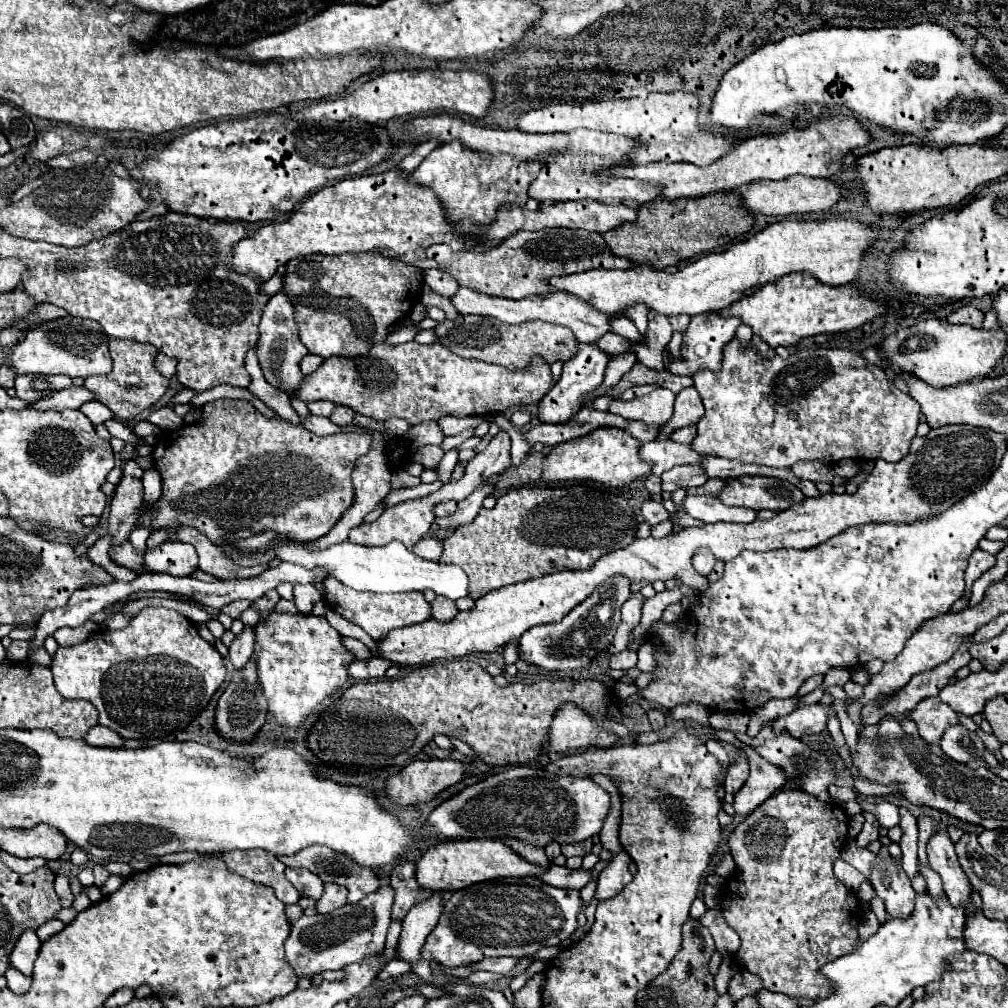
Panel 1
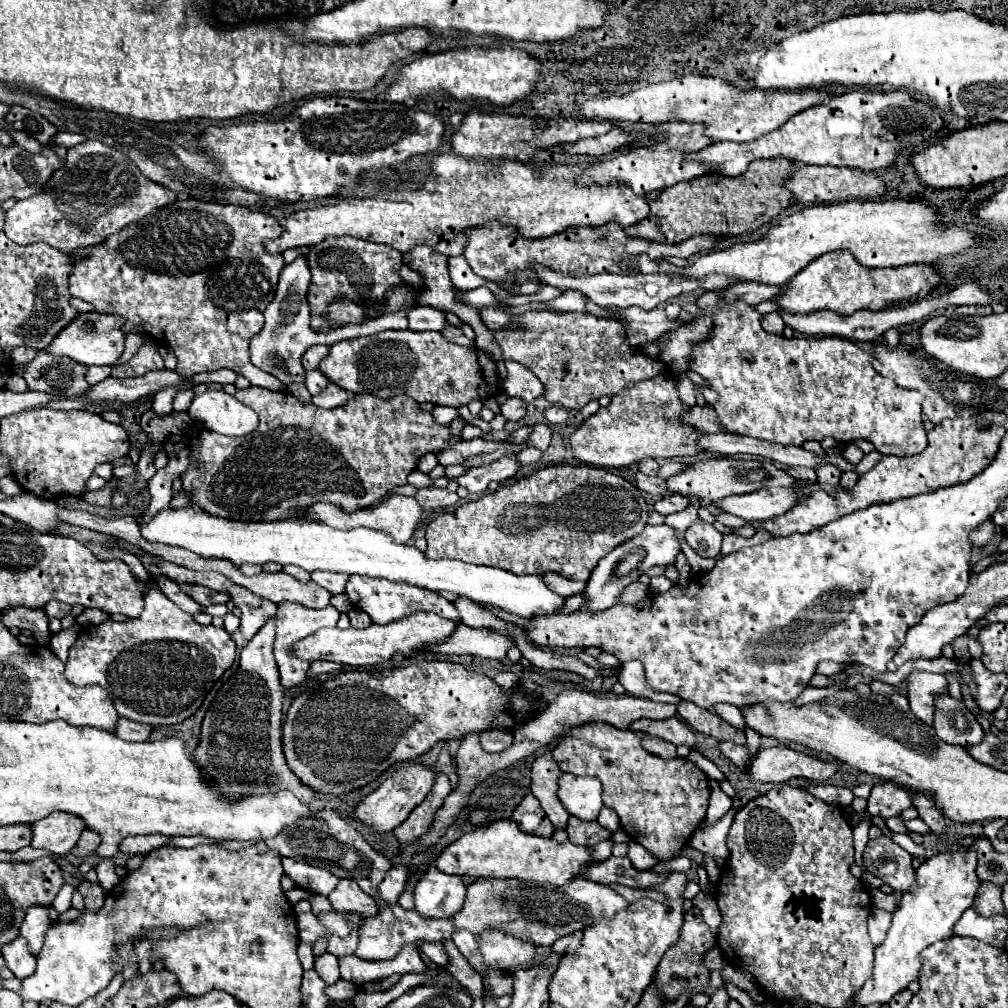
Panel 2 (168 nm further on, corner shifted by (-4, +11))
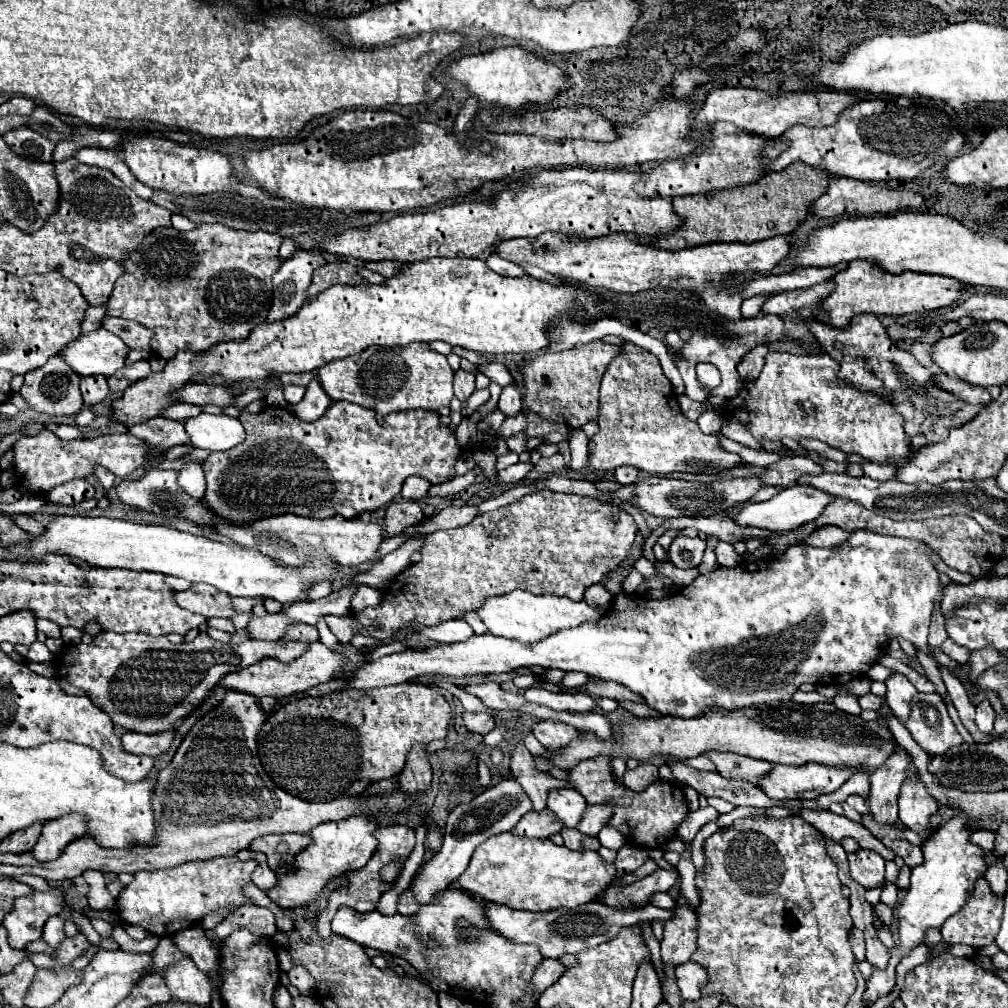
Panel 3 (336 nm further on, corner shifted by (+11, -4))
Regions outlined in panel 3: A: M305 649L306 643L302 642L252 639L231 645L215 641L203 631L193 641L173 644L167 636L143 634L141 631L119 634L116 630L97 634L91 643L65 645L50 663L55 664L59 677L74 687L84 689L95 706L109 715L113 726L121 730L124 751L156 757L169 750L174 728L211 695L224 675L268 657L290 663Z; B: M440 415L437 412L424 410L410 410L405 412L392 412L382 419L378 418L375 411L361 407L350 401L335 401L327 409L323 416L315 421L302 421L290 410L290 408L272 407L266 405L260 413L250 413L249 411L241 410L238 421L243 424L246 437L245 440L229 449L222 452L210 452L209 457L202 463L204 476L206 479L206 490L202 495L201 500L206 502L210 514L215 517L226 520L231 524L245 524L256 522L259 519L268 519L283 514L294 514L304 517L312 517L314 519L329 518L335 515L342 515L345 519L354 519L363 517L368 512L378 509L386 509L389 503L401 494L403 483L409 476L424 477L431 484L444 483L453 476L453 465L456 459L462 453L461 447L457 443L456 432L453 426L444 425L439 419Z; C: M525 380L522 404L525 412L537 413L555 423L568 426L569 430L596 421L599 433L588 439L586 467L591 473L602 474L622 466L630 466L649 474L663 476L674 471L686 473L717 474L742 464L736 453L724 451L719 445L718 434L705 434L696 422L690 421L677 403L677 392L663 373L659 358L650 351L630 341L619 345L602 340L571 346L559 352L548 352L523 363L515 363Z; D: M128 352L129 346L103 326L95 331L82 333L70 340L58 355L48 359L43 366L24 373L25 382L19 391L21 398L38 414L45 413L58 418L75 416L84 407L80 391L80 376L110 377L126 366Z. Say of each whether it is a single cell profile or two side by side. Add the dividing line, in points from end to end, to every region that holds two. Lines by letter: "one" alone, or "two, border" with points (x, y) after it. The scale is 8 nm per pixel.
A: two, border (173, 730), (163, 730), (160, 733), (138, 733), (125, 729), (121, 731)
B: one
C: two, border (618, 345), (618, 351), (608, 362), (601, 375), (597, 417), (595, 420)
D: two, border (57, 357), (68, 366), (79, 376)

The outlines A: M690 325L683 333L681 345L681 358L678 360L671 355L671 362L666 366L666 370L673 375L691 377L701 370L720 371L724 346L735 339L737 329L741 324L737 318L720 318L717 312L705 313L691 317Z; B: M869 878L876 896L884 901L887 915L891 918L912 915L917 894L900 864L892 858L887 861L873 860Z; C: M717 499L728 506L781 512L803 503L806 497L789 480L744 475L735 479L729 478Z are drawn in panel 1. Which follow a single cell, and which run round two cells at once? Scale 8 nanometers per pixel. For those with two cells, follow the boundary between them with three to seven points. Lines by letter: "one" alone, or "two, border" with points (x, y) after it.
A: one
B: one
C: one

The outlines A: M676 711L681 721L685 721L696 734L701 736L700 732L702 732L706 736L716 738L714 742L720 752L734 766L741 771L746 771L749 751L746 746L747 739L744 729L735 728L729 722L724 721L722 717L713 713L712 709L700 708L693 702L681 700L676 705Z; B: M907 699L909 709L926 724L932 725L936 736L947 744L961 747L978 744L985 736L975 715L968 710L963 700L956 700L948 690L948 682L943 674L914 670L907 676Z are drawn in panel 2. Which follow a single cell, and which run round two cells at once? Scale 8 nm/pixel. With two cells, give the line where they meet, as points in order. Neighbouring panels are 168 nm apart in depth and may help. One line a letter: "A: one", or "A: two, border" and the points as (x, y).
A: two, border (716, 742), (719, 740), (729, 740), (745, 746)
B: two, border (947, 689), (944, 688), (934, 699), (932, 724)

